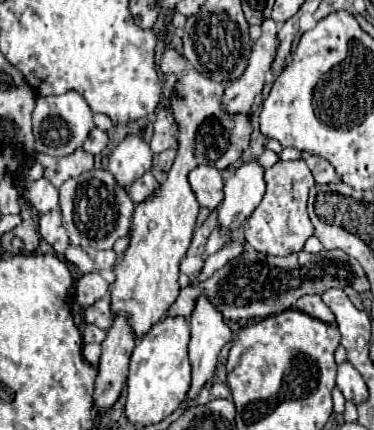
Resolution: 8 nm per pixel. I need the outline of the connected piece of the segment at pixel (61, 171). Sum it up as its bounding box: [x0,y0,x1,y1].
[35,148,95,186]

